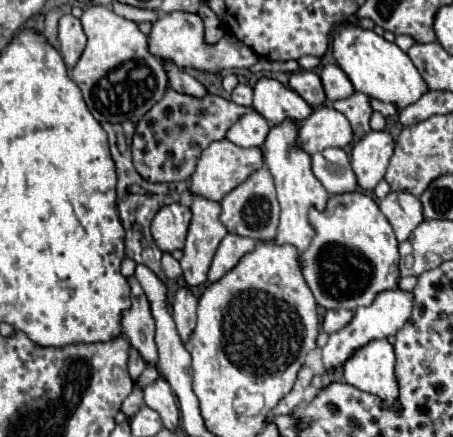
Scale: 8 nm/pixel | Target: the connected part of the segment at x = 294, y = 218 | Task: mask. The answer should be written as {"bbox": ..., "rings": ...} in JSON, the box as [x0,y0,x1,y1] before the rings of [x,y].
{"bbox":[265,120,329,252],"rings":[[[285,120],[285,124],[277,124],[271,126],[267,138],[265,138],[265,166],[271,172],[275,186],[277,186],[277,200],[281,204],[281,220],[277,226],[277,244],[293,244],[299,252],[303,252],[315,232],[307,220],[307,212],[311,206],[317,206],[319,210],[325,208],[329,194],[325,192],[323,184],[315,178],[313,170],[311,170],[311,156],[297,148],[297,128],[301,128],[301,124],[297,120]]]}

